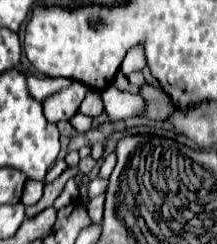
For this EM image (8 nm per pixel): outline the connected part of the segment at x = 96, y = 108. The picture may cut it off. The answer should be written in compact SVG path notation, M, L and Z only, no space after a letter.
M87 94L85 100L83 100L81 106L79 106L79 112L97 118L97 116L103 112L103 100L101 100L97 94Z

